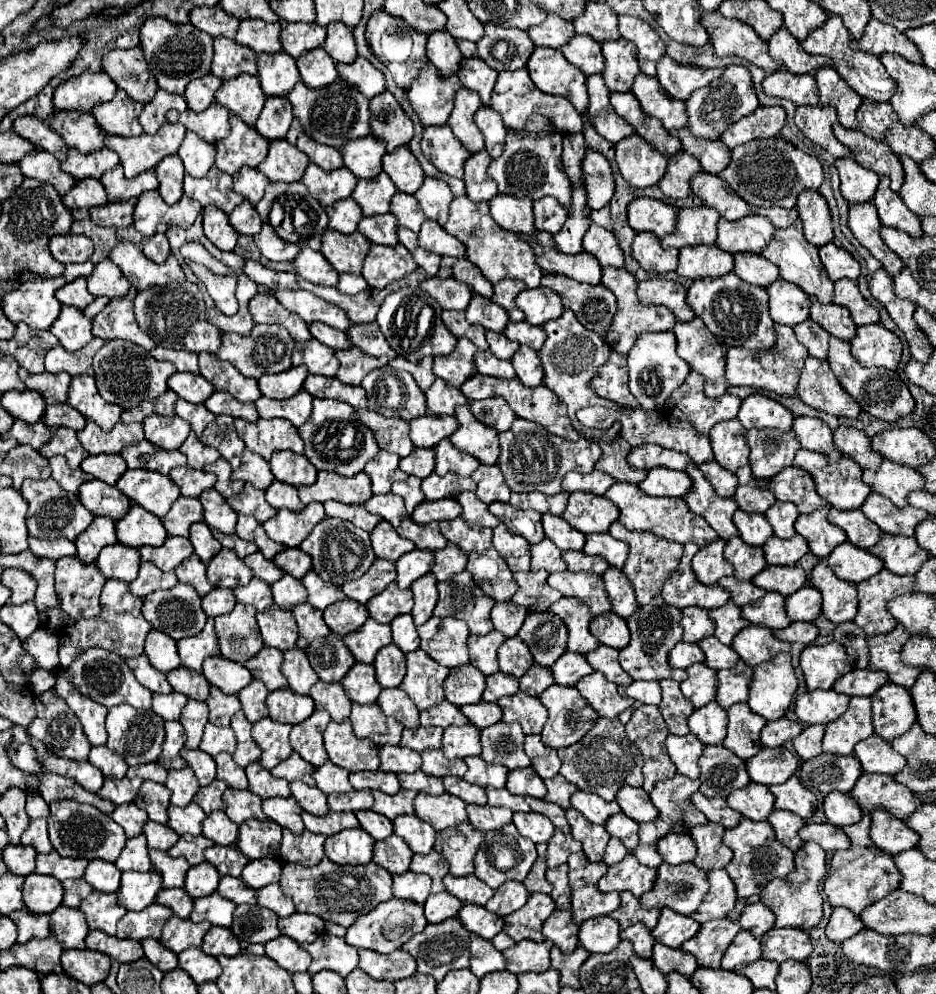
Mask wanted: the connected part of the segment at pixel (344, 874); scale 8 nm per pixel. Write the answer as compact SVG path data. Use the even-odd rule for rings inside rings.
M323 858L317 866L311 868L283 866L279 884L283 894L293 898L293 904L299 912L317 914L319 918L341 924L345 928L349 928L361 916L361 912L367 914L377 904L393 898L391 874L387 874L387 870L375 866L373 862L363 866L339 866L329 858Z

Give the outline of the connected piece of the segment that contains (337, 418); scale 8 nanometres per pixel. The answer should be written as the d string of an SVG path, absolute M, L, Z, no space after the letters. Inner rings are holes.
M313 400L313 412L309 420L299 428L299 434L305 442L305 456L317 470L337 472L343 476L353 476L363 470L363 466L375 458L379 452L379 446L373 438L373 432L357 420L357 414L351 406L339 404L339 402L327 402L327 400ZM361 434L361 438L357 438Z

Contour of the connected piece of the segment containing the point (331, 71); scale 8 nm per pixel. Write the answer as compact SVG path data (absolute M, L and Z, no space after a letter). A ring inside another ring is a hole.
M315 48L307 54L301 54L297 58L297 68L307 88L323 88L333 84L337 78L335 62L323 48Z

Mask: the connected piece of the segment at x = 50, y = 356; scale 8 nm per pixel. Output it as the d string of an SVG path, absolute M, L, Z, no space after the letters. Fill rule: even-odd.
M93 338L87 346L75 352L67 352L61 346L55 346L45 356L45 370L51 374L67 372L71 376L81 376L81 374L93 376L95 372L93 372L91 360L97 354L97 350L103 346L105 346L105 340L99 340L99 338Z

